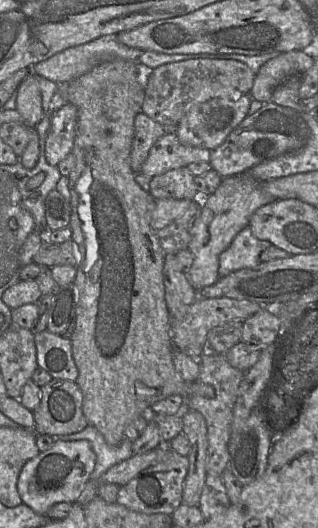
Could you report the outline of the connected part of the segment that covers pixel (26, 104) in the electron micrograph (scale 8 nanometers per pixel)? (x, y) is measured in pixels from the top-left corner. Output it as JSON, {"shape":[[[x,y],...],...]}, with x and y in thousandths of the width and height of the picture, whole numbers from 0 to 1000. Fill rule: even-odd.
{"shape":[[[88,142],[50,174],[50,208],[75,225],[82,239],[107,244],[142,216],[116,142]]]}

